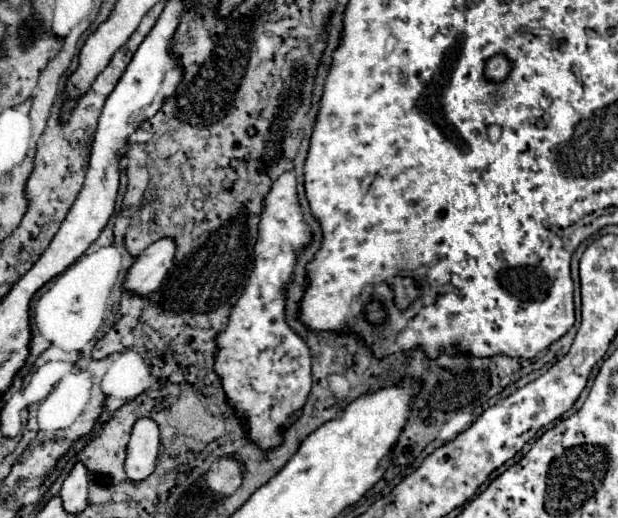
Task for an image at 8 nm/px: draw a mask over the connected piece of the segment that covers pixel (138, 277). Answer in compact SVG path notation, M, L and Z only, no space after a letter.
M159 240L151 244L141 256L135 258L133 266L129 268L123 290L133 296L149 296L153 290L157 290L173 262L175 244L171 240Z

